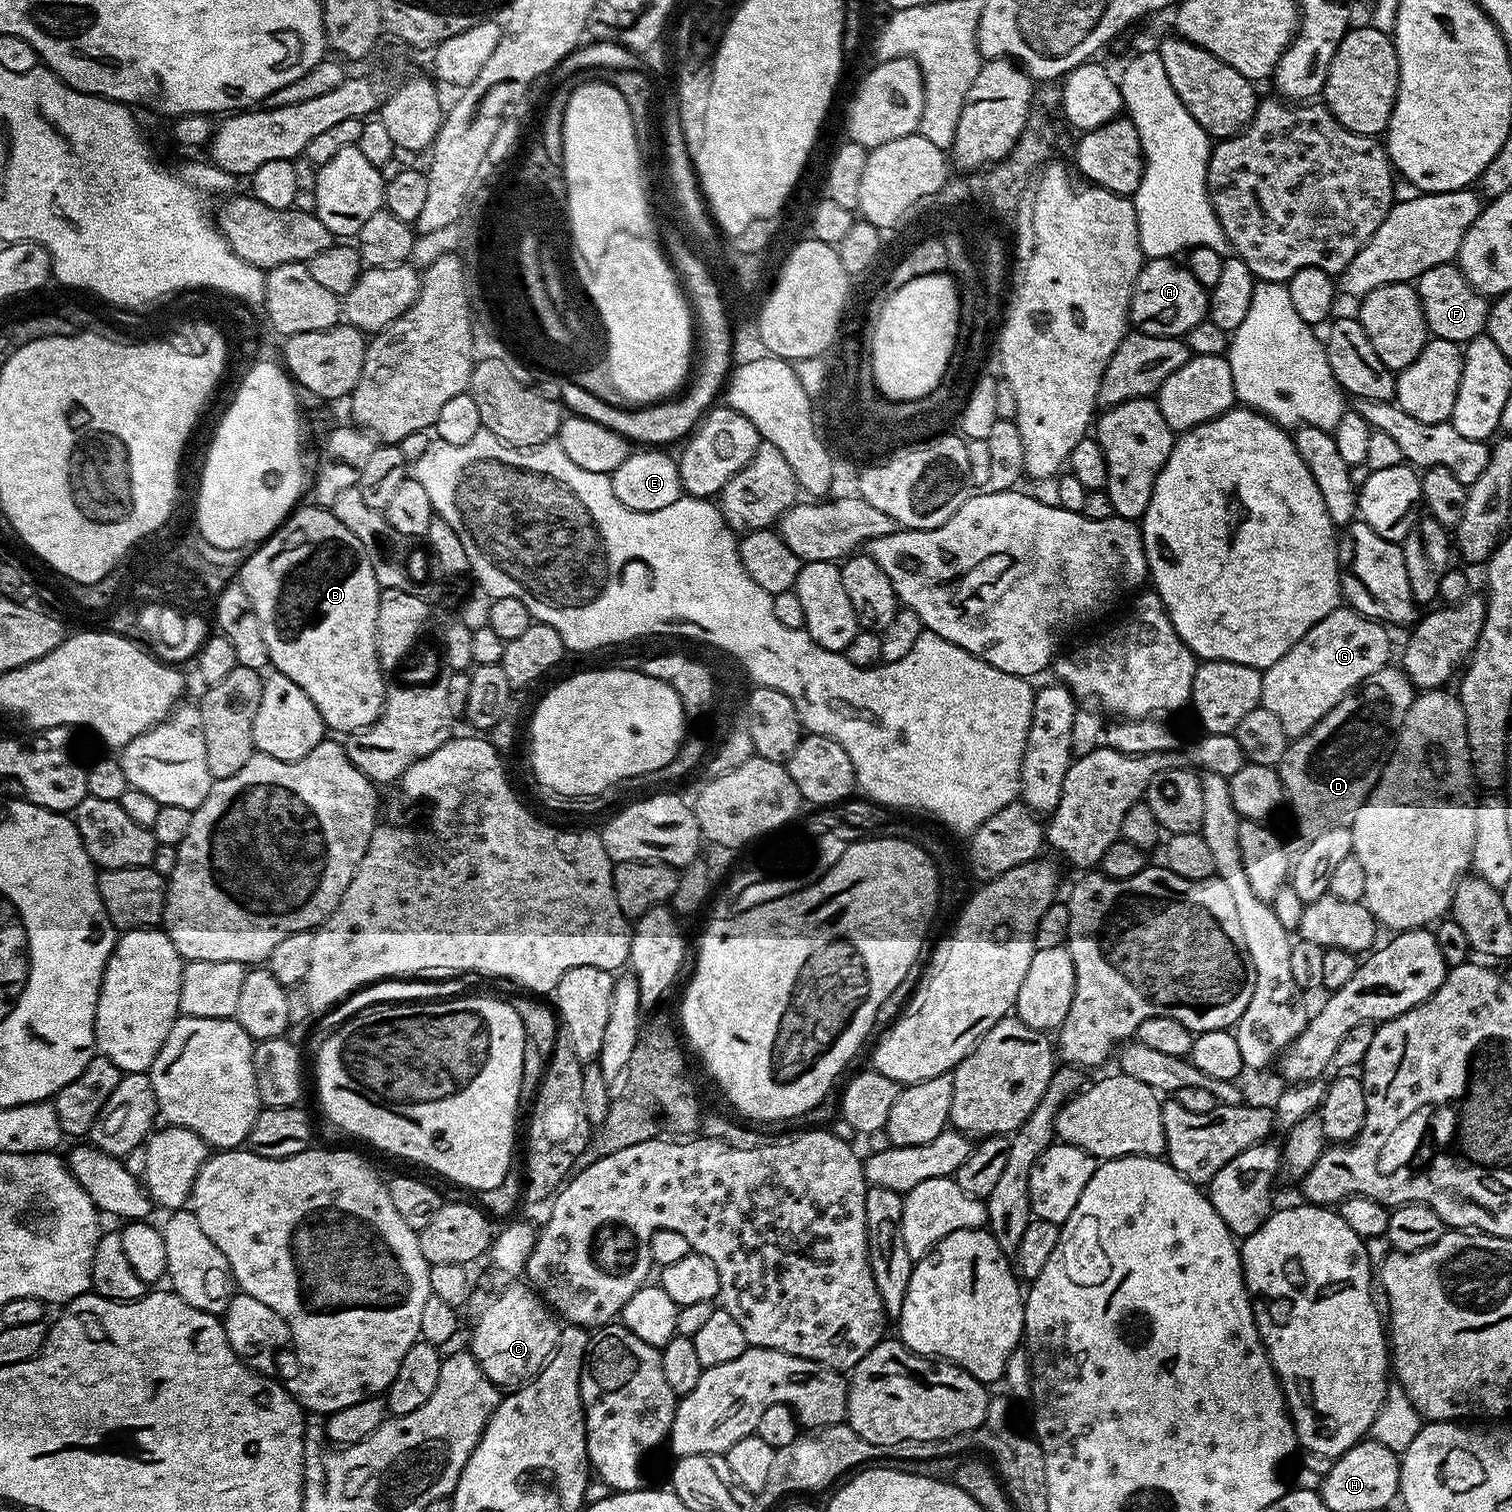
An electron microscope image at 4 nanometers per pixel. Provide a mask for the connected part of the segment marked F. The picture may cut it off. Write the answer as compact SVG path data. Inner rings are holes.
M1449 262L1426 270L1415 281L1414 287L1420 295L1428 331L1435 339L1452 340L1463 345L1487 329L1489 301L1481 292L1472 289L1472 283L1460 273L1455 263Z

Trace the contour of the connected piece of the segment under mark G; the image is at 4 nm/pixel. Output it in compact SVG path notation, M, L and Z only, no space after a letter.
M1353 608L1334 609L1322 622L1310 626L1274 666L1263 669L1262 707L1278 718L1288 737L1306 735L1349 692L1355 692L1378 670L1389 667L1392 644L1388 641L1388 632L1379 620L1372 620Z

